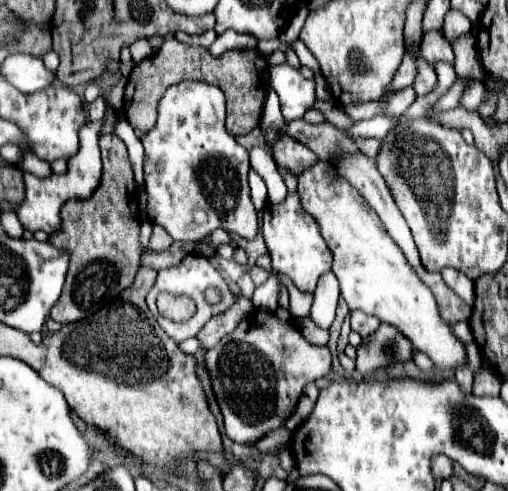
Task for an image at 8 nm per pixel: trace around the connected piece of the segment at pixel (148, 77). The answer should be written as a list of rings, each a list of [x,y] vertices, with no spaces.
[[[168,38],[164,40],[164,44],[160,46],[156,54],[138,62],[132,68],[132,74],[126,86],[126,98],[128,98],[126,118],[138,136],[146,134],[154,126],[158,118],[158,102],[164,96],[166,88],[182,80],[202,80],[208,84],[216,84],[224,92],[226,130],[232,136],[248,134],[260,122],[262,104],[266,98],[266,86],[268,86],[268,64],[258,50],[228,50],[226,54],[214,58],[202,46],[188,46],[178,42],[176,38]]]

